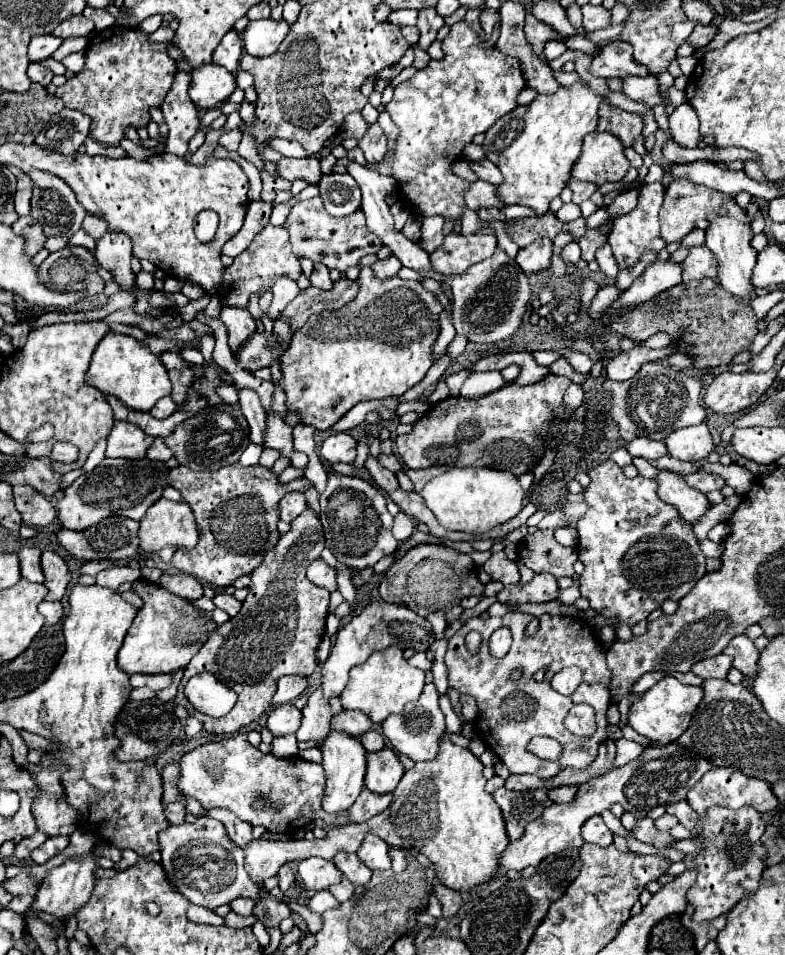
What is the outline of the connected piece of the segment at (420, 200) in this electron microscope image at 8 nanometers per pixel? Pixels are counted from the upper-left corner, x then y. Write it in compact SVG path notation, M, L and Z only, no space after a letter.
M457 22L451 26L449 36L443 40L445 58L441 62L431 60L425 70L419 70L413 78L401 82L395 88L393 100L385 106L393 122L399 126L397 152L393 160L393 178L397 178L401 186L401 194L409 204L415 204L419 216L441 214L443 218L451 218L453 222L463 214L463 192L467 192L467 180L455 176L451 172L451 164L459 158L461 150L473 140L475 134L487 132L495 120L513 112L517 104L517 96L525 88L521 62L519 58L507 56L497 48L483 48L485 38L477 36L465 22Z

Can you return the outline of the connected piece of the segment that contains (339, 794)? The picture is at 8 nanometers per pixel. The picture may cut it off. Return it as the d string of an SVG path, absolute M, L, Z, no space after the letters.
M331 726L327 738L321 744L323 752L323 768L327 774L327 792L323 798L323 810L327 812L343 812L347 810L363 790L363 778L365 778L365 748L357 738L353 738L347 732L335 730Z

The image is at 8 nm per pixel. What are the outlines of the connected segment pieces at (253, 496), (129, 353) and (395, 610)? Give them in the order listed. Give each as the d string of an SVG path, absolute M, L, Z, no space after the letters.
M229 464L229 466L223 466L215 472L195 472L187 466L177 466L177 468L169 470L167 484L173 486L175 490L179 490L185 502L187 502L187 496L191 496L189 506L191 506L191 510L195 514L195 520L197 520L197 526L199 526L199 544L197 544L197 548L193 548L193 550L179 548L173 554L171 564L179 572L193 574L201 582L209 582L211 586L217 586L217 588L231 586L237 578L241 578L245 574L251 574L263 562L263 556L271 548L275 548L275 544L281 536L279 530L277 530L279 500L289 492L305 492L307 488L313 486L307 478L297 478L289 484L281 484L279 474L275 474L271 468L265 468L261 464L255 464L255 466Z
M109 332L99 342L91 366L87 370L85 382L101 390L105 396L115 396L127 408L139 412L149 412L157 400L171 392L171 380L167 376L167 370L163 368L161 360L149 350L149 346L131 336L115 332Z
M369 602L359 616L353 616L339 632L335 646L331 648L329 660L323 664L323 694L327 698L339 696L343 688L349 682L349 670L363 664L371 652L387 648L387 646L401 646L401 648L413 648L415 652L427 652L433 644L433 630L431 624L417 616L407 606L395 606L387 602Z

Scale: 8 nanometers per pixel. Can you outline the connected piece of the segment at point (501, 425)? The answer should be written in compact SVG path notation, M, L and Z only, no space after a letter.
M549 374L541 382L529 386L509 382L475 400L449 396L447 400L433 404L415 422L413 432L395 438L397 454L403 464L413 470L429 466L489 466L511 470L521 476L539 464L543 452L539 432L545 428L555 406L563 404L563 394L569 384L569 378Z

